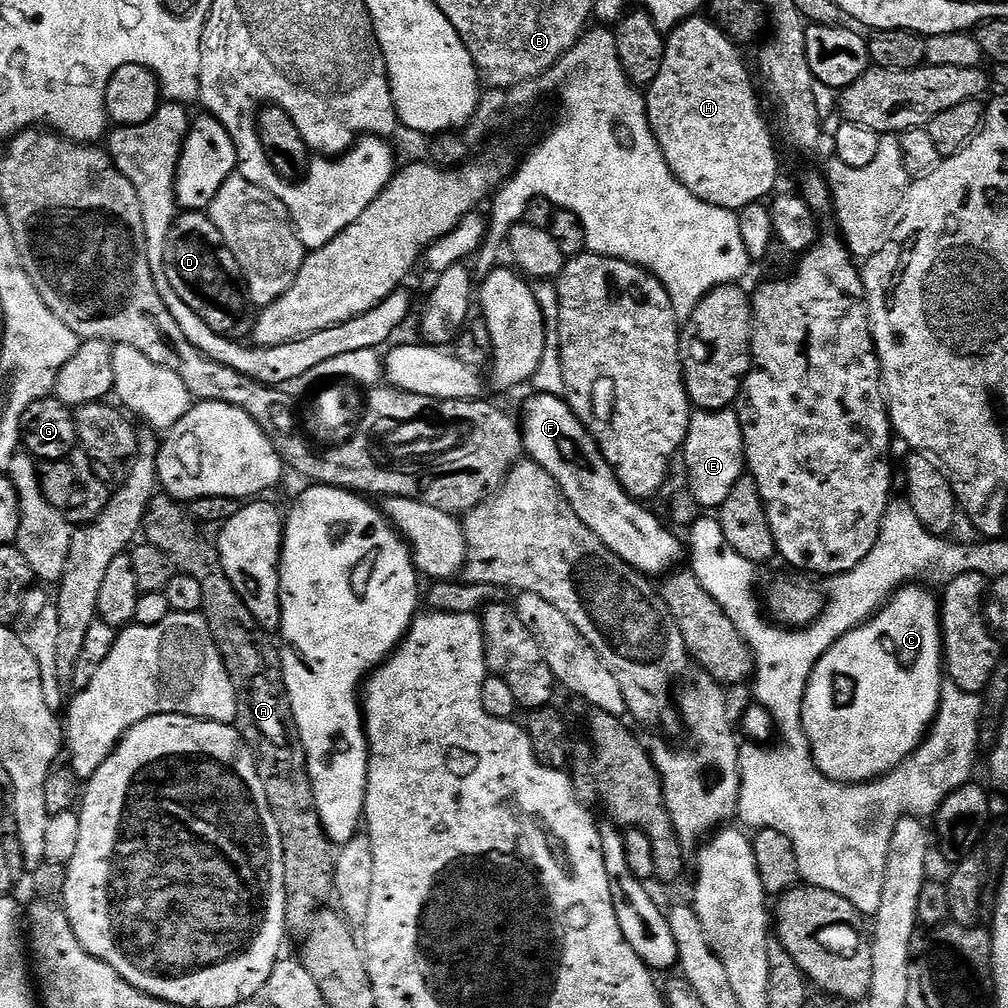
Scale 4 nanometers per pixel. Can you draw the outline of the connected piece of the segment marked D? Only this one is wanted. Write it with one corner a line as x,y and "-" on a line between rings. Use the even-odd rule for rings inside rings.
181,211
170,230
170,238
166,238
164,251
164,273
170,278
170,286
174,286
178,298
210,326
219,336
230,340
243,341
251,337
256,326
254,305
248,299
248,289
240,275
240,267
224,247
222,234
218,234
218,226
214,226
212,217
203,211

